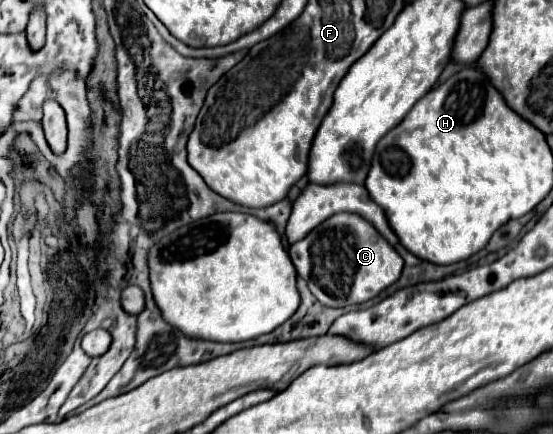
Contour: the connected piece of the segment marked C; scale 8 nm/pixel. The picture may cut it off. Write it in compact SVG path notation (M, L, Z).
M338 212L326 218L318 228L290 246L290 258L312 294L322 304L340 308L372 300L400 278L404 266L402 256L388 240L368 220L352 212Z

